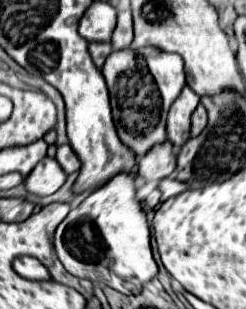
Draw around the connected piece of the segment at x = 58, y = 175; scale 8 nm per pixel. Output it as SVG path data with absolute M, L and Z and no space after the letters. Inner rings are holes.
M45 157L33 171L31 175L25 179L25 187L29 193L45 197L55 193L63 183L65 183L67 175L61 169L61 165L57 165L55 159Z

